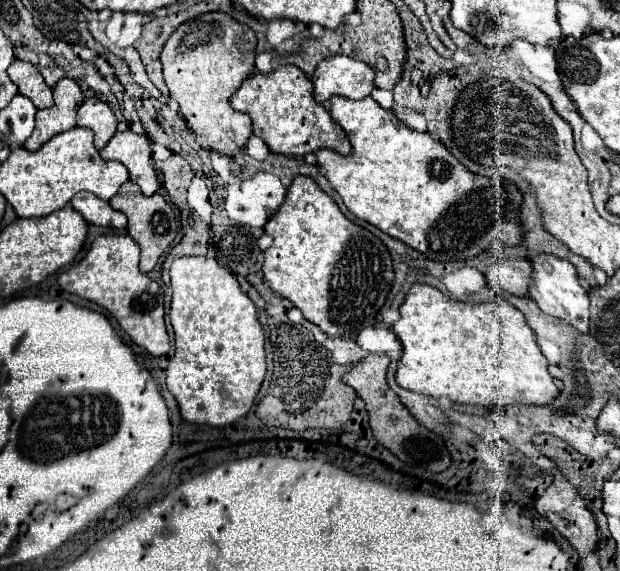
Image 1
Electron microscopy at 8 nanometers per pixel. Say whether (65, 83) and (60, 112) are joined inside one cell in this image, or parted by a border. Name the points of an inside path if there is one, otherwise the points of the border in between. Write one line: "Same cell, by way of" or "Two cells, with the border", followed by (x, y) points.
Same cell, by way of (60, 98)

